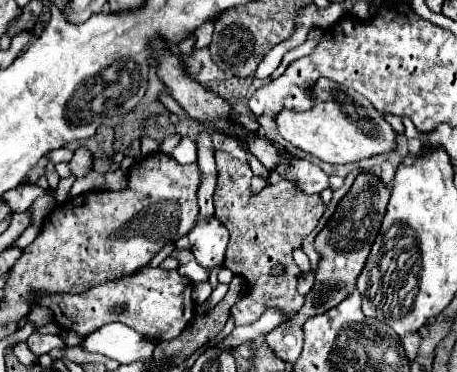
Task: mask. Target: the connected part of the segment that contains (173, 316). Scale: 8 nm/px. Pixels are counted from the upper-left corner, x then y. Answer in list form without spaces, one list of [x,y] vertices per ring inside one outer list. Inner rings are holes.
[[[143,268],[131,276],[95,286],[81,294],[43,296],[39,304],[53,310],[53,320],[63,330],[75,330],[79,336],[91,334],[107,322],[123,322],[141,336],[147,336],[153,342],[163,342],[177,338],[193,320],[195,302],[191,298],[191,292],[193,284],[177,270]],[[119,304],[123,304],[123,308],[119,308]]]

